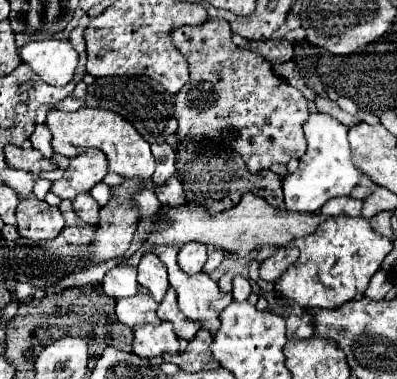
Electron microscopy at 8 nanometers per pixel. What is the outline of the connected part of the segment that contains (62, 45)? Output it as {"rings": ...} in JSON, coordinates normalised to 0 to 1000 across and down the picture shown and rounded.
{"rings":[[[166,103],[86,108],[45,135],[55,161],[126,224],[171,224],[196,177],[196,140]]]}

